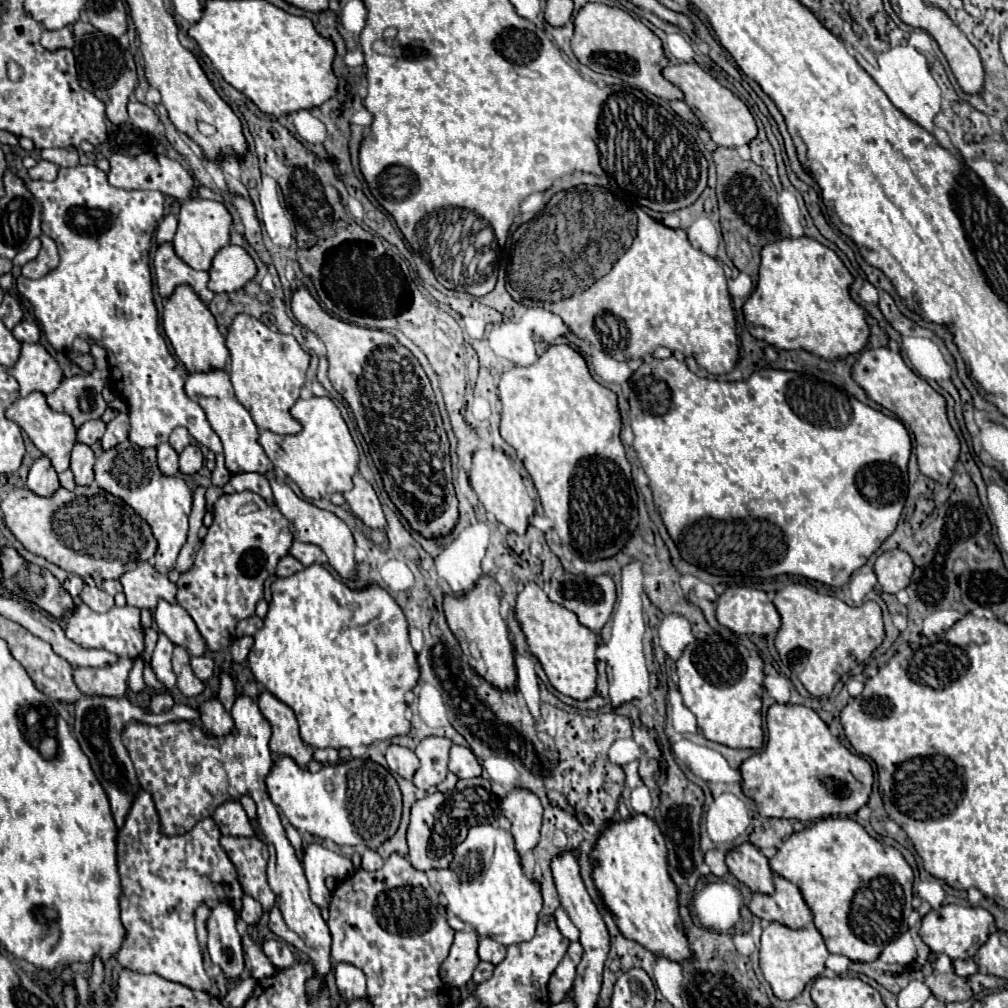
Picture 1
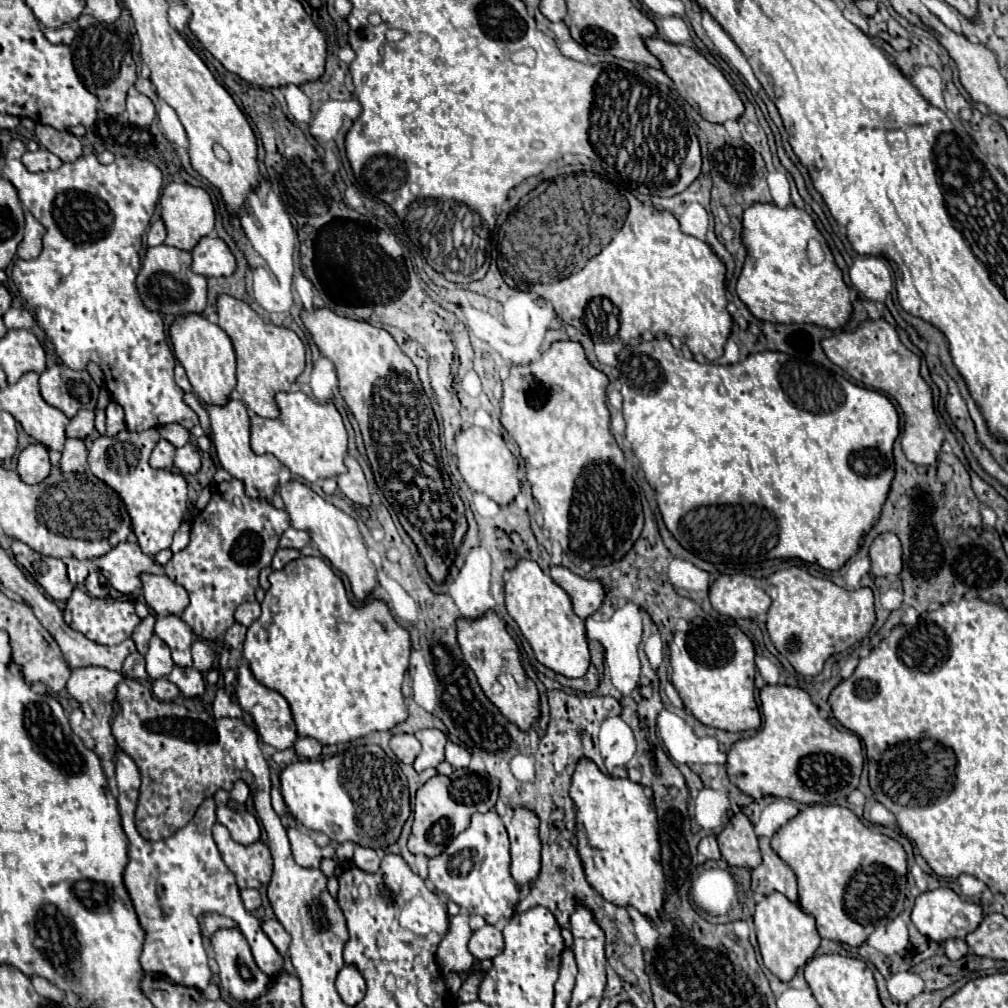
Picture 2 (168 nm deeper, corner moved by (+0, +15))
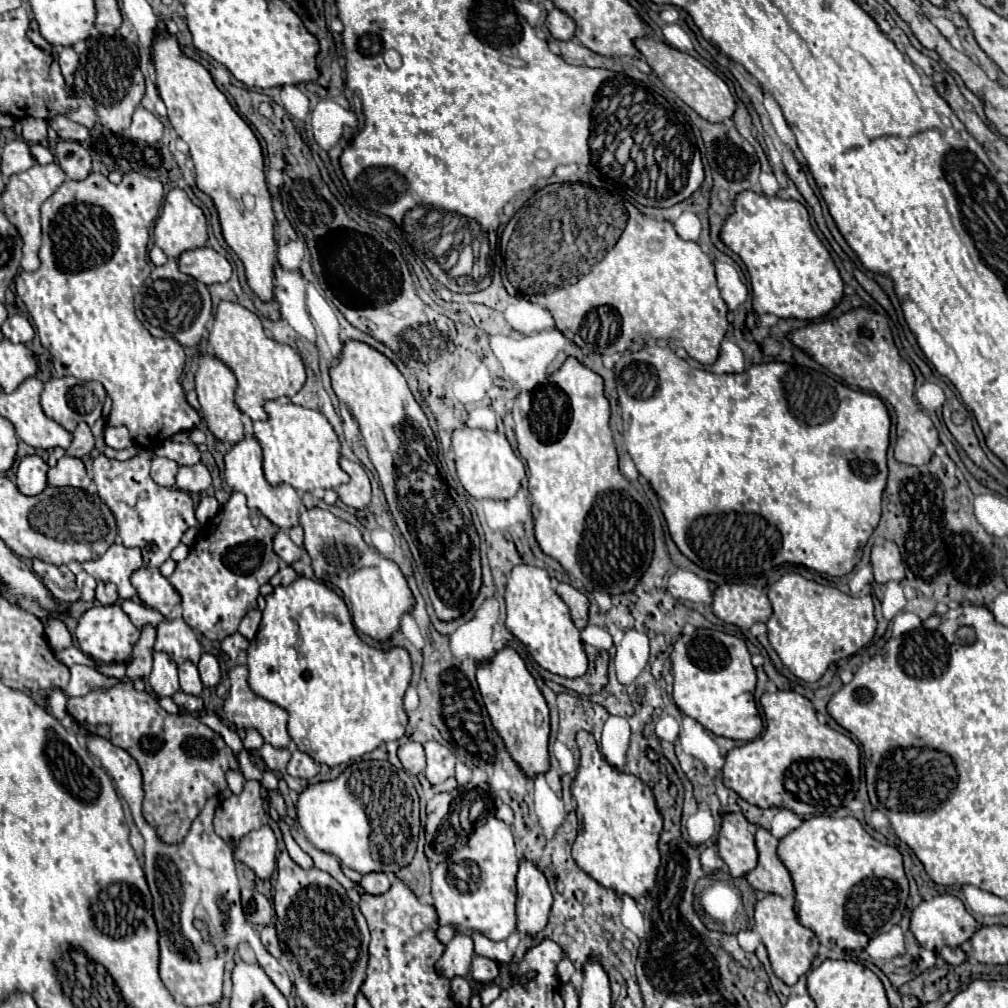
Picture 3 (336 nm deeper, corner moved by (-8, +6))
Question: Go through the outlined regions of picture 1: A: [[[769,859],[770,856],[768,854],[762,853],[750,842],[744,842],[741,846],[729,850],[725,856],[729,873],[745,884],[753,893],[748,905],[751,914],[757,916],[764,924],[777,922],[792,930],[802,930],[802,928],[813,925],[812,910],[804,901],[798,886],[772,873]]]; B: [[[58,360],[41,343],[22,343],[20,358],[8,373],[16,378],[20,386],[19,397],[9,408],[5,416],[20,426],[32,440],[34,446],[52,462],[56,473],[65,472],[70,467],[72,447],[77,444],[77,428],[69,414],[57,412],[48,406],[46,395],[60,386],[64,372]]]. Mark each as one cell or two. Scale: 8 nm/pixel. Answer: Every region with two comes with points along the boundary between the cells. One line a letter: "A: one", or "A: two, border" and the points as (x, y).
A: two, border (775, 875), (772, 878), (774, 886), (772, 893), (753, 893)
B: two, border (45, 395), (41, 391), (35, 390), (19, 397)

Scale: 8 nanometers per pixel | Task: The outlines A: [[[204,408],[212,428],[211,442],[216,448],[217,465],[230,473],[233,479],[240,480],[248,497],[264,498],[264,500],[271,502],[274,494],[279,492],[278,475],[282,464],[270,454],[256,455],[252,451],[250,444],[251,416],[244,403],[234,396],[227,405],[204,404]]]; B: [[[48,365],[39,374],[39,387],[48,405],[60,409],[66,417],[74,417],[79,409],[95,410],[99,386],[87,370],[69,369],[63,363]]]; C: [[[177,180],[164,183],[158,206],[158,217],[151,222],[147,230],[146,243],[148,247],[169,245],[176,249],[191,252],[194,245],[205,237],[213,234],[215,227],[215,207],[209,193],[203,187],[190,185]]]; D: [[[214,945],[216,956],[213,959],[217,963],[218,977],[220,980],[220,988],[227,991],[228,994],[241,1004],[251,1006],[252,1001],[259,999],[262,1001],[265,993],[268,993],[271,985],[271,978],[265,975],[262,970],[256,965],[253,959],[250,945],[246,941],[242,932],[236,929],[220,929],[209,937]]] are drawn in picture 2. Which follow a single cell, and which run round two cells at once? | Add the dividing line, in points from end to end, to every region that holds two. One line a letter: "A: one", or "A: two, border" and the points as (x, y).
A: one
B: one
C: two, border (158, 217), (161, 218), (165, 227), (163, 244)
D: one

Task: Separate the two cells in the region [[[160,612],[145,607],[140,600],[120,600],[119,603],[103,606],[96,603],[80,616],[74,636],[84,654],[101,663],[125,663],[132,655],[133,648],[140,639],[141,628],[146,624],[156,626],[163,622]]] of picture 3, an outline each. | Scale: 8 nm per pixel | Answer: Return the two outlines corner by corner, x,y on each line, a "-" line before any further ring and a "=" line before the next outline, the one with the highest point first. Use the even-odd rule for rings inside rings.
120,600
119,603
122,610
124,610
128,618
132,620
132,623
134,623
138,629
141,629
146,624
156,626
164,620
160,612
145,607
140,600
=
96,603
80,616
74,636
75,644
79,645
84,654
101,663
125,663
132,655
133,648
140,639
138,629
128,615
120,607
120,603
103,606

